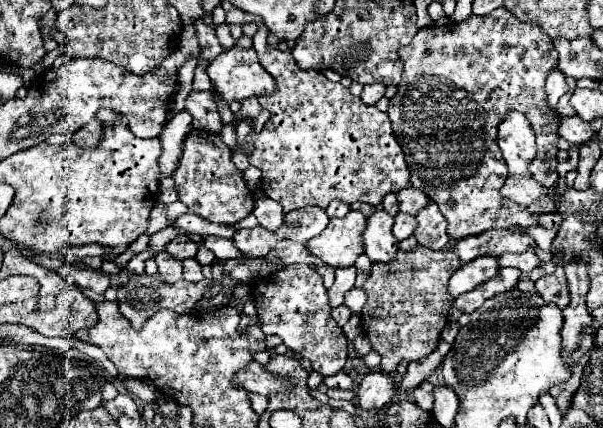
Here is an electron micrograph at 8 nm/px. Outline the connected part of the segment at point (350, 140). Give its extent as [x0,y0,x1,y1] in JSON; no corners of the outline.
[249,25,411,213]

